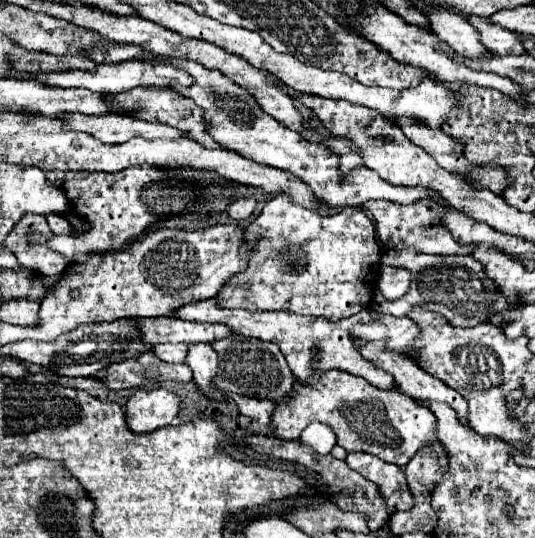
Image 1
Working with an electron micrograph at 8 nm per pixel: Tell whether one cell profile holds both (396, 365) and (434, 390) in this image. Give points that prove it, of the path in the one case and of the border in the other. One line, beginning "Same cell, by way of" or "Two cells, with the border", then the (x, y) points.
Same cell, by way of (423, 391)

